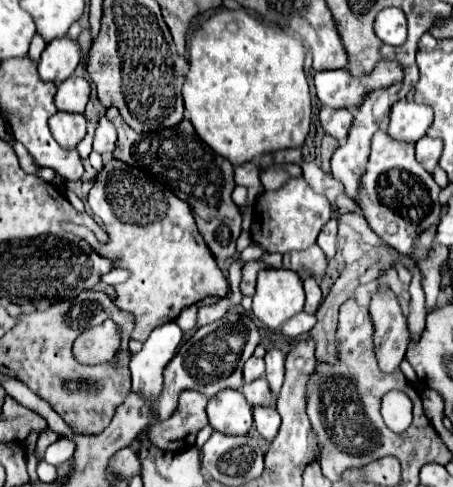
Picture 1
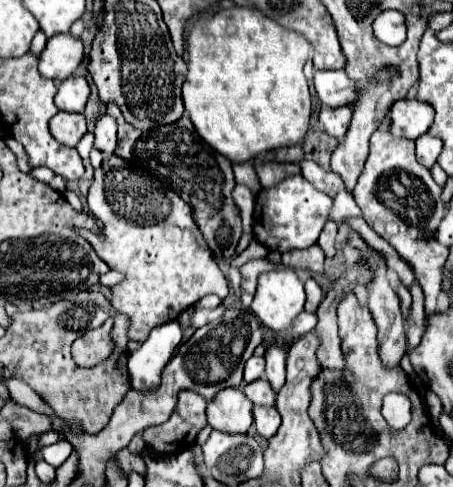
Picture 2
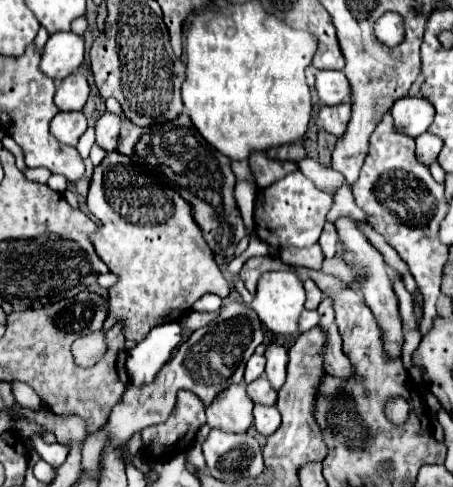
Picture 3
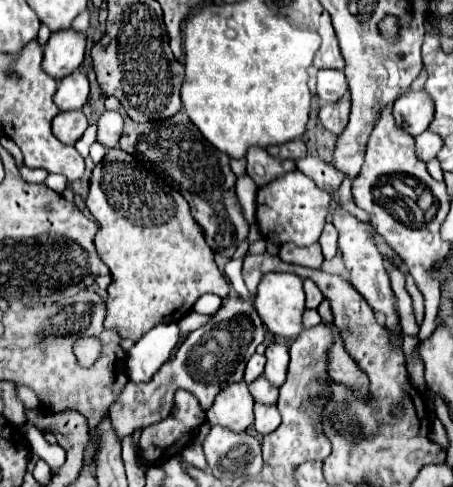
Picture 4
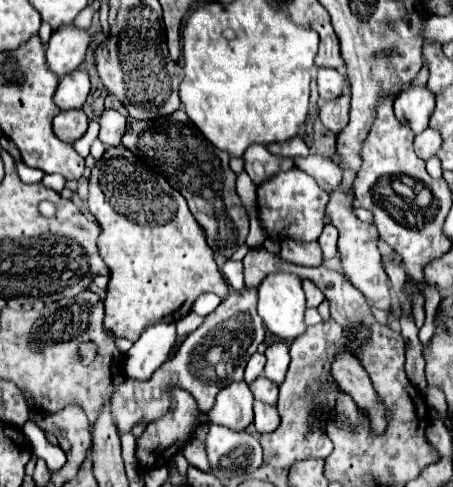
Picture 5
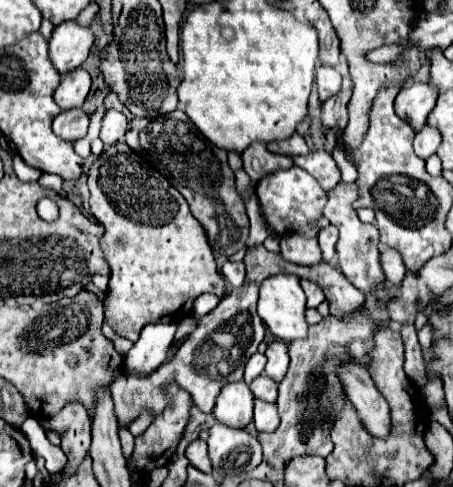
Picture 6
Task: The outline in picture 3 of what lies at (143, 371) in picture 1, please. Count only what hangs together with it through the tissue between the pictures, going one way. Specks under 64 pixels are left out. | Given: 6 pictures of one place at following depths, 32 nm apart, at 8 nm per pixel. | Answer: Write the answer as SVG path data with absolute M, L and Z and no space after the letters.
M168 322L152 328L144 340L140 340L128 352L128 374L130 382L150 384L158 370L170 360L172 350L180 344L182 328L178 322Z

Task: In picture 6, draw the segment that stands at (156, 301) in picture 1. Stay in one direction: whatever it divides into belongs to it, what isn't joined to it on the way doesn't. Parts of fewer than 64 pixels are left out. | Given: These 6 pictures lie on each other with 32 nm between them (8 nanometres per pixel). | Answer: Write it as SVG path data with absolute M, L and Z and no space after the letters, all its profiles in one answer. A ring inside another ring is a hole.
M118 142L102 150L102 154L90 166L88 188L90 212L106 228L102 246L112 270L110 300L114 302L106 304L106 320L118 336L136 342L140 330L150 322L180 322L188 318L192 312L192 304L200 294L210 292L220 298L226 294L226 282L218 272L212 248L206 240L206 232L202 224L190 214L188 202L156 168L152 168L142 156L138 156L138 152L132 152L128 144ZM178 222L184 222L184 226ZM116 240L124 240L124 246L118 248ZM166 300L168 304L164 304Z

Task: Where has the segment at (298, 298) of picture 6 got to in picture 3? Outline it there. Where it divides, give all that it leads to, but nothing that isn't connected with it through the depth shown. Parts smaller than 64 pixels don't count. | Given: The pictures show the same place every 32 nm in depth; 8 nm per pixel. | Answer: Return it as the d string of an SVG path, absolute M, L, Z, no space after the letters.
M266 272L260 276L258 290L252 300L252 308L260 316L262 324L274 334L298 334L298 320L304 310L304 286L302 280L294 272Z

